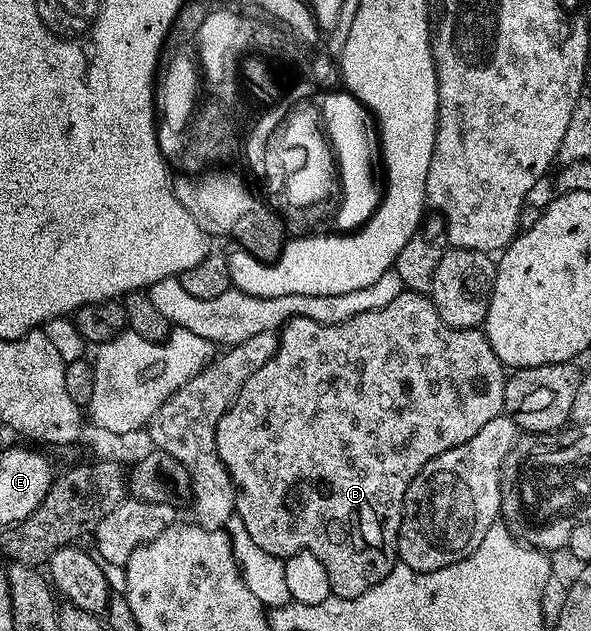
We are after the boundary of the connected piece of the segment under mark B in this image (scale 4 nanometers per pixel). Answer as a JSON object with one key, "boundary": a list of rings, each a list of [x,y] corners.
{"boundary":[[[407,290],[400,293],[390,306],[382,306],[378,310],[366,310],[366,314],[358,314],[346,322],[323,324],[310,318],[290,318],[278,332],[278,347],[274,358],[262,366],[262,370],[254,370],[250,378],[242,386],[242,390],[234,398],[234,402],[222,414],[216,427],[216,449],[226,466],[236,488],[235,515],[242,518],[242,526],[250,538],[266,554],[274,554],[281,558],[294,556],[299,552],[309,552],[322,562],[329,576],[331,595],[342,598],[358,598],[358,594],[366,594],[398,563],[396,539],[400,533],[400,523],[404,513],[404,499],[410,482],[438,454],[446,454],[446,450],[454,450],[454,446],[462,446],[462,442],[470,442],[490,418],[498,418],[504,410],[504,381],[506,366],[494,354],[487,336],[480,328],[451,328],[442,322],[438,310],[427,295]]]}

